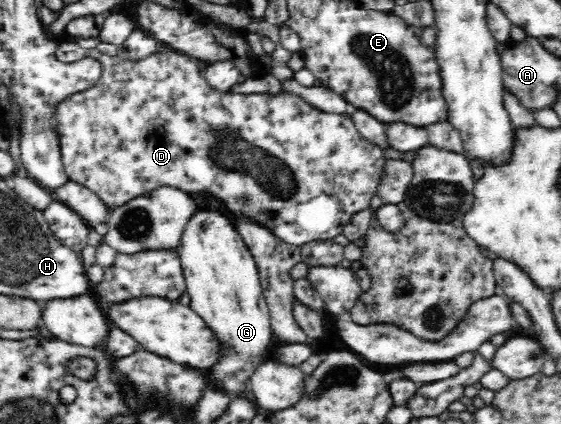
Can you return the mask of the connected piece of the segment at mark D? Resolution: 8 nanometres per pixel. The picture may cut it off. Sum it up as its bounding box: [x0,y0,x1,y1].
[53,39,386,246]

